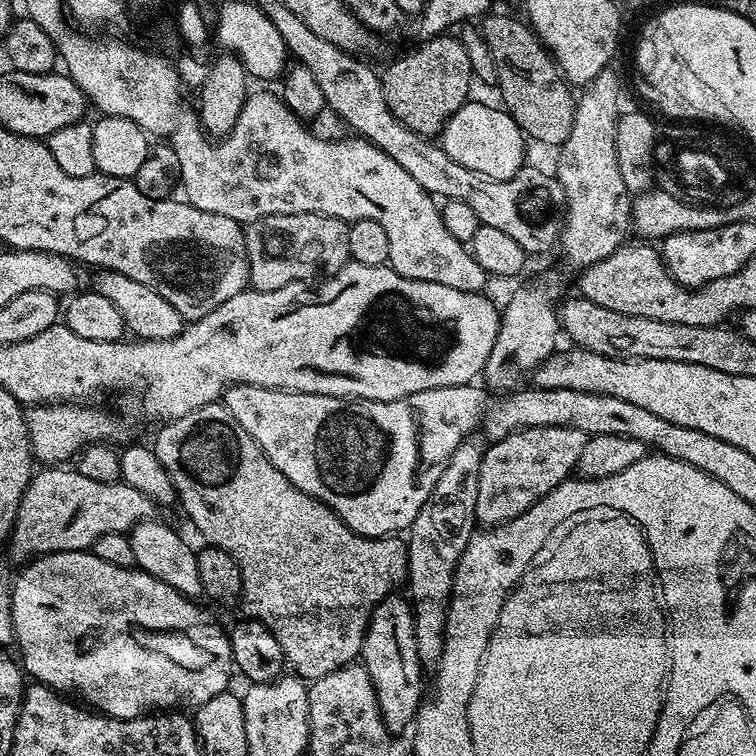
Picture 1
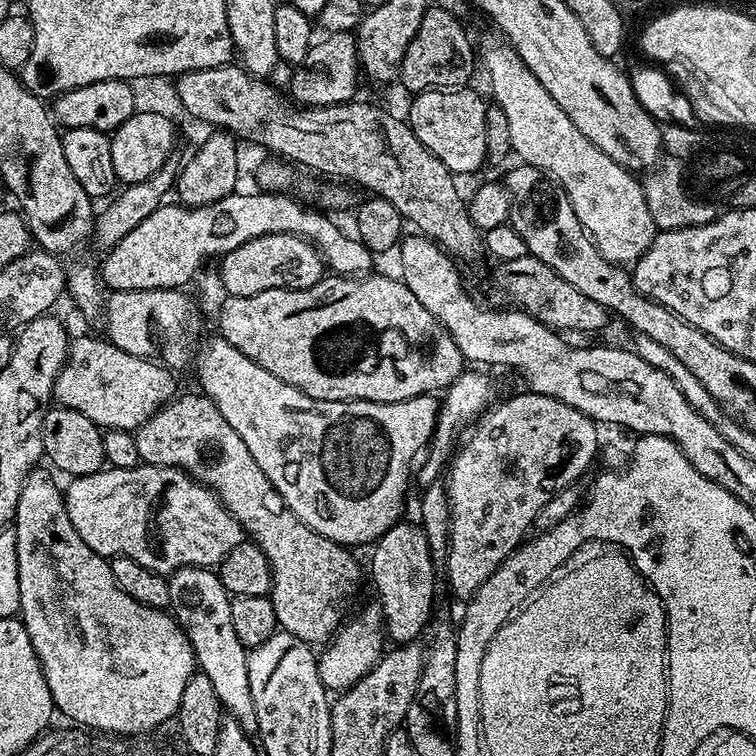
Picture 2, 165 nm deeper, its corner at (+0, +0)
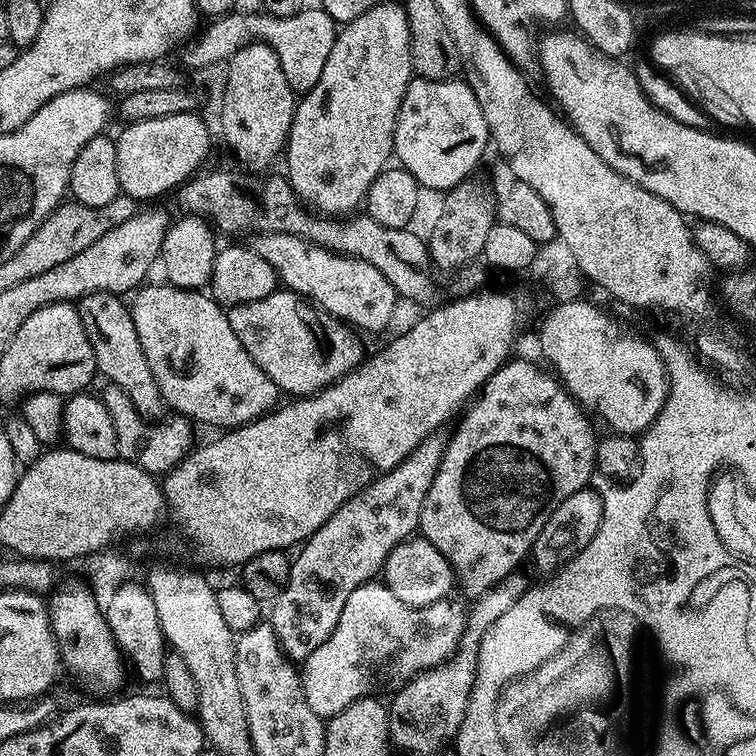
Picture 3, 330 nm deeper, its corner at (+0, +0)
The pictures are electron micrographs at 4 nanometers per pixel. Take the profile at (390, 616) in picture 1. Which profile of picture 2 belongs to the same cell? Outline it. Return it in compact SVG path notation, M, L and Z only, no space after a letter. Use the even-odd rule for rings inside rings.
M416 522L395 524L375 541L372 550L372 580L376 583L377 594L380 595L378 603L380 613L384 616L387 639L396 646L419 641L424 627L425 632L429 627L428 619L432 616L432 603L436 600L437 565L426 542L423 527Z

